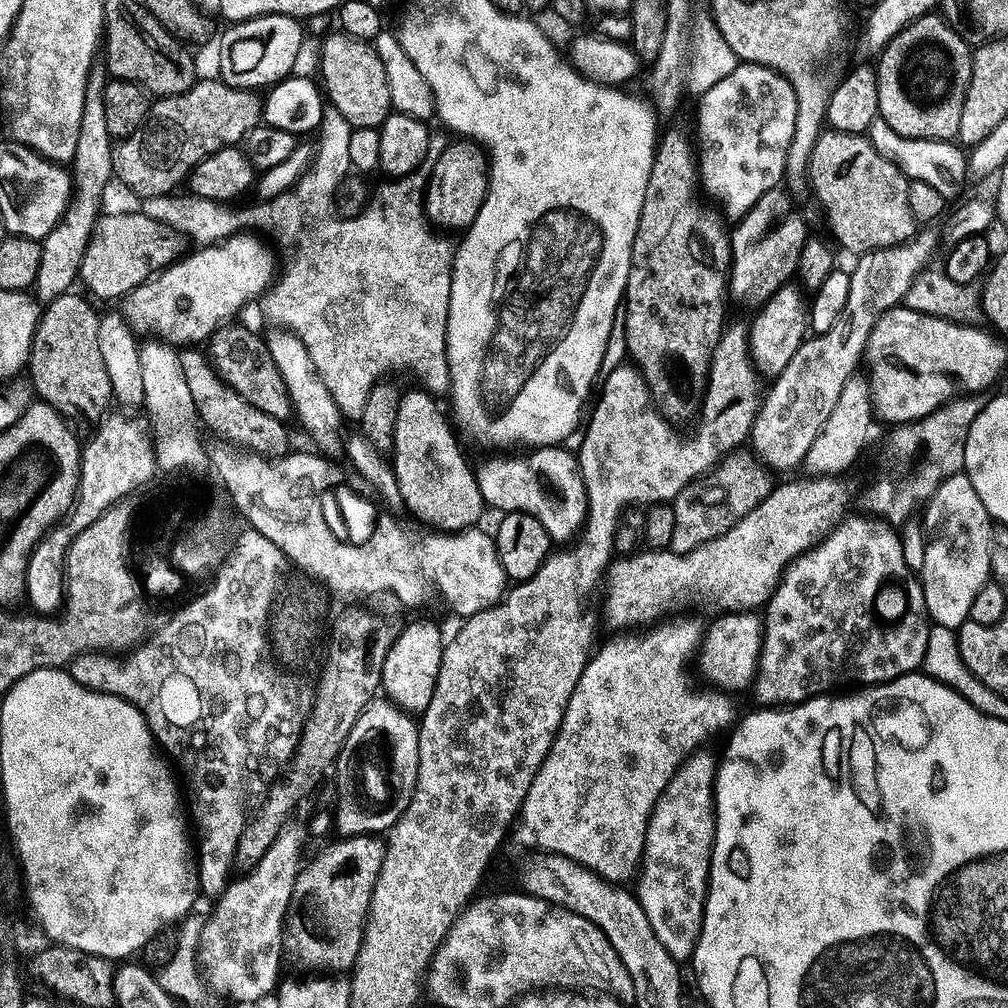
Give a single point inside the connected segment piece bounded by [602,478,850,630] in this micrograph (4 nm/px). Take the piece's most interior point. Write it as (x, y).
(742, 570)

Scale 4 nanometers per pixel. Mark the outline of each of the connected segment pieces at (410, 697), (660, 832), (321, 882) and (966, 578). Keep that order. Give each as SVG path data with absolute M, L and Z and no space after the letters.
M416 620L404 633L397 635L385 659L381 678L383 680L382 692L387 699L396 704L404 712L411 712L420 718L426 710L430 710L430 702L434 702L434 690L438 686L438 674L442 674L442 658L446 647L446 635L432 620Z
M708 750L697 751L690 760L674 774L670 786L658 798L652 811L652 817L646 830L644 858L640 862L638 879L634 884L634 895L639 900L646 918L650 918L650 926L654 934L658 934L658 942L666 946L666 950L678 962L691 961L704 925L704 904L708 900L708 881L712 875L712 847L716 841L716 774L717 757L712 757Z
M379 835L350 836L337 841L301 867L284 929L285 953L292 955L294 963L314 968L318 974L348 974L355 969L386 847Z
M961 474L959 476L952 476L948 480L943 480L940 483L939 488L932 493L930 499L927 501L928 513L924 516L924 528L932 535L932 541L928 544L928 549L924 552L924 576L922 572L922 583L924 586L924 597L926 600L932 600L934 596L940 600L940 598L960 598L960 596L970 596L970 598L978 598L979 592L982 590L982 586L986 586L993 579L992 566L991 566L991 552L993 548L993 535L994 535L994 521L992 516L986 510L986 506L982 504L982 498L978 496L978 490L974 488L974 482L970 482L970 478L967 474Z

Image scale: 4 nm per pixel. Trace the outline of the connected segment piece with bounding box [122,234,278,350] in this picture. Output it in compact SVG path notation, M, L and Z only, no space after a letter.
M241 234L230 237L212 247L201 247L193 256L172 264L148 283L128 294L123 301L122 315L129 327L140 332L153 332L157 341L170 344L177 350L184 350L187 344L200 344L204 339L215 336L218 329L231 316L236 316L248 303L259 301L277 279L276 256L272 248L256 234Z

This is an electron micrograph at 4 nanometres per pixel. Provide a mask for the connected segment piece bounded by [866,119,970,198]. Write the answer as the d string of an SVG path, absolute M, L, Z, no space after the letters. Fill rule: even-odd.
M877 119L868 127L866 133L872 141L873 148L905 173L910 181L926 182L926 186L934 186L943 191L945 197L952 198L964 188L964 183L969 183L969 157L956 142L946 140L915 140L906 138L894 130L885 120Z

